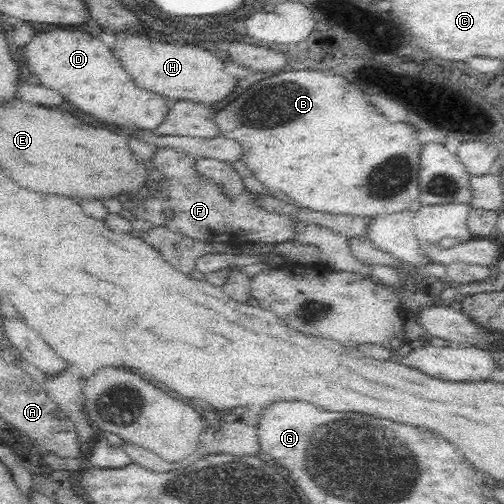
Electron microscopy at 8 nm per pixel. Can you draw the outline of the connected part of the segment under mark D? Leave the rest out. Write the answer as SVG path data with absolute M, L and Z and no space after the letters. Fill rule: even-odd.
M46 26L45 31L38 31L26 44L26 66L42 86L60 92L78 110L112 124L153 131L166 116L164 98L136 88L108 48L96 38L78 30Z

